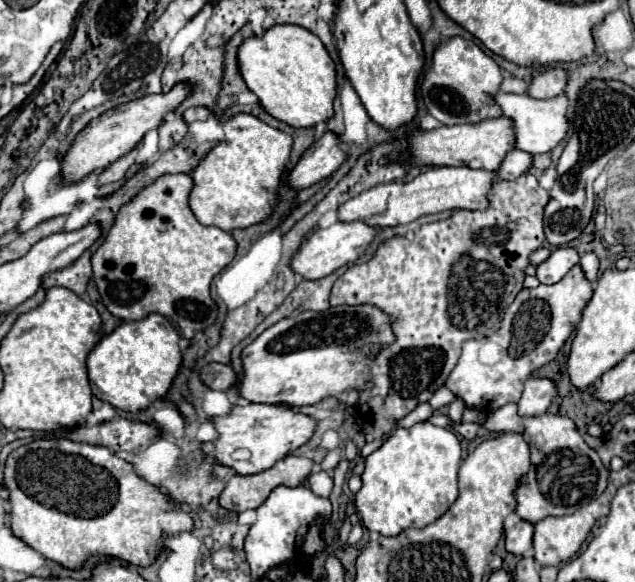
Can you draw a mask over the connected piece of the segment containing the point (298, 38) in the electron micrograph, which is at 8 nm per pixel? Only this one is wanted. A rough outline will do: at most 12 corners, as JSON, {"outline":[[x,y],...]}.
{"outline":[[304,27],[238,51],[242,79],[290,127],[334,115],[336,69]]}

